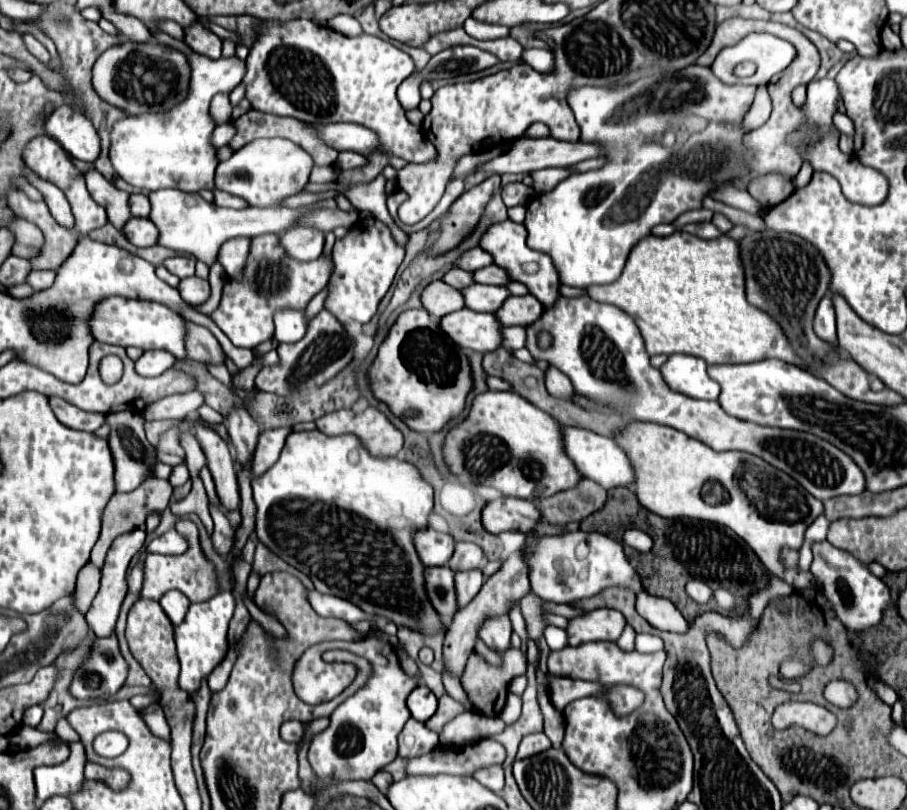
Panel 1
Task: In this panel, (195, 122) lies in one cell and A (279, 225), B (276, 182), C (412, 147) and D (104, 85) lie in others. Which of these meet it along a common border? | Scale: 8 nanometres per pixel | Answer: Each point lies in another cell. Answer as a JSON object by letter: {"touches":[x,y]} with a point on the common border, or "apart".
{"A":{"touches":[179,189]},"B":{"touches":[214,175]},"C":{"touches":[245,71]},"D":{"touches":[189,81]}}

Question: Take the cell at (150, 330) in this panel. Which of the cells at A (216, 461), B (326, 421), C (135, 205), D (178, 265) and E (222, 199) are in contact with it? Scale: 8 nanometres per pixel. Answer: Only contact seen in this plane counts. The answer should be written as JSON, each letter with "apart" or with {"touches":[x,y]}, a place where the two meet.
{"A":"apart","B":"apart","C":"apart","D":"apart","E":"apart"}

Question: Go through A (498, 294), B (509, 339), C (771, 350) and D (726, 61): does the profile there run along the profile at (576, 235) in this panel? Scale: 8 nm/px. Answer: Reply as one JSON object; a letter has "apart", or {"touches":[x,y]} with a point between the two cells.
{"A":"apart","B":"apart","C":{"touches":[623,266]},"D":{"touches":[728,83]}}

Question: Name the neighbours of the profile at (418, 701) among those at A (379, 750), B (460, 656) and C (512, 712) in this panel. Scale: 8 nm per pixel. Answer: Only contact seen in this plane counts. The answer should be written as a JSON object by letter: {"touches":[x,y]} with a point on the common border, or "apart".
{"A":{"touches":[406,699]},"B":"apart","C":"apart"}

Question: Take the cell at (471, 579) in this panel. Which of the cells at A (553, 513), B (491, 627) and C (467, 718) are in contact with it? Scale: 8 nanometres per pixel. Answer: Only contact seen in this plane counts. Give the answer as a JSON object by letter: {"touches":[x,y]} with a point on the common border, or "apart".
{"A":"apart","B":"apart","C":"apart"}

